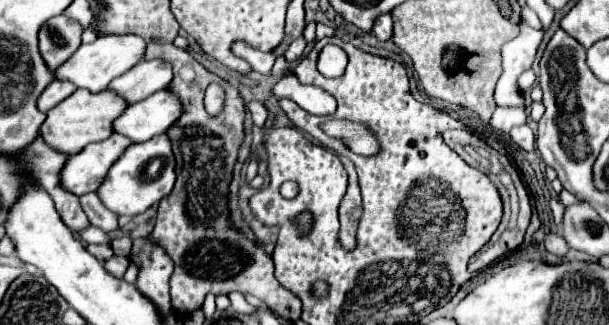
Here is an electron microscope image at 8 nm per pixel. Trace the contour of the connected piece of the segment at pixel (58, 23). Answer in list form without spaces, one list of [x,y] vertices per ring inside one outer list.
[[[55,16],[43,24],[39,30],[39,50],[49,70],[61,66],[79,48],[81,32],[83,28],[65,16]]]

